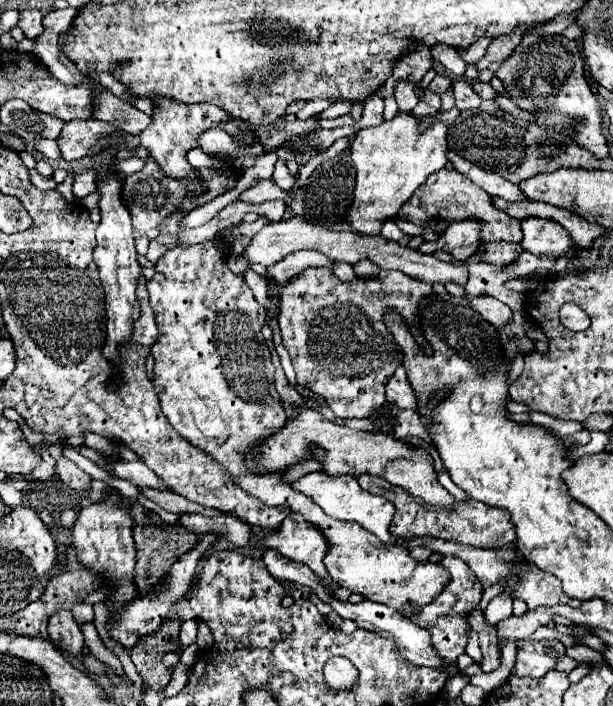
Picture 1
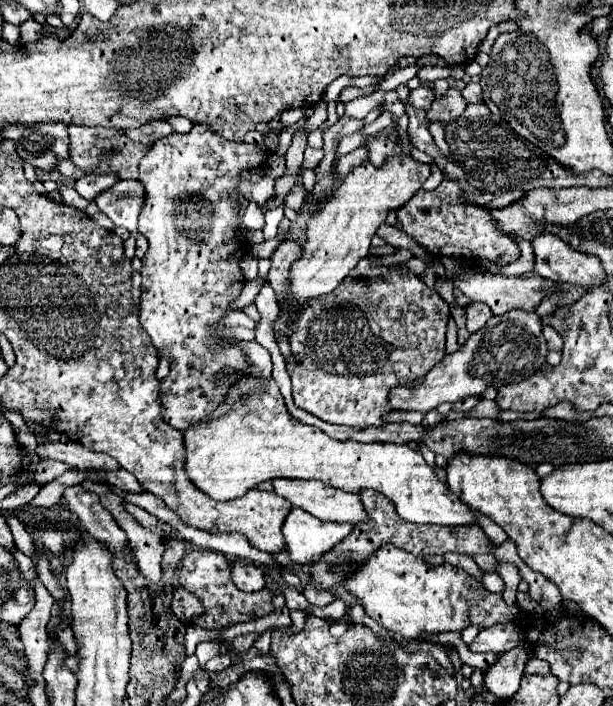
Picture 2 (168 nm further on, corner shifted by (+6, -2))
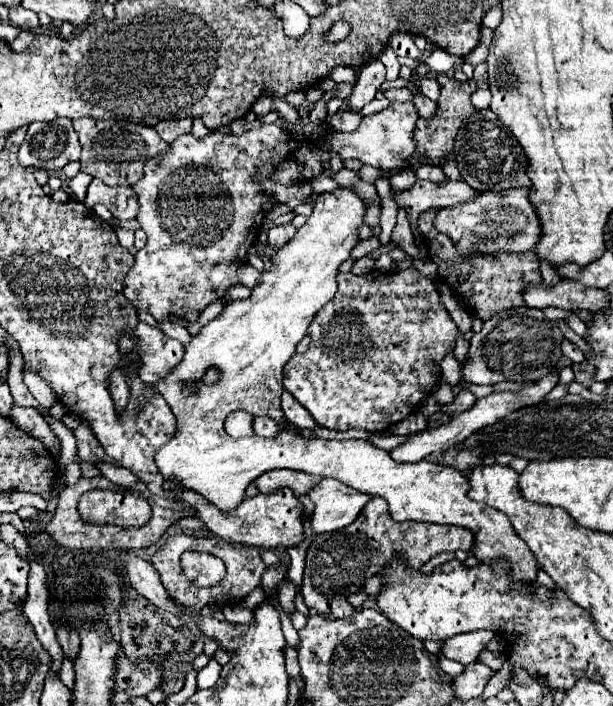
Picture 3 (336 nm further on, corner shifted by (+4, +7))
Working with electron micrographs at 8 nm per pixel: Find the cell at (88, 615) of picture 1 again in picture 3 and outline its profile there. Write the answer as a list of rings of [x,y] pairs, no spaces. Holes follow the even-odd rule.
[[[63,658],[63,664],[61,664],[61,670],[59,670],[59,678],[61,678],[61,682],[69,688],[69,690],[73,690],[73,678],[75,678],[75,674],[73,674],[73,662],[71,662],[71,658]]]

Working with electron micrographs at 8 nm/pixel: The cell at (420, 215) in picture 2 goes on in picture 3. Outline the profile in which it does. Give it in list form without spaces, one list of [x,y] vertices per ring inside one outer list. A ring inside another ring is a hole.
[[[429,210],[419,214],[417,218],[417,228],[427,244],[427,254],[429,258],[439,266],[439,276],[447,280],[447,284],[461,294],[465,306],[469,310],[473,310],[481,320],[489,320],[493,314],[507,310],[507,308],[515,308],[515,306],[523,306],[521,300],[521,292],[523,288],[527,288],[529,284],[539,284],[541,282],[541,274],[539,274],[539,260],[537,254],[527,250],[527,252],[497,252],[497,254],[477,254],[477,256],[463,256],[457,248],[455,242],[445,236],[439,234],[439,230],[435,228],[435,216],[439,210]]]

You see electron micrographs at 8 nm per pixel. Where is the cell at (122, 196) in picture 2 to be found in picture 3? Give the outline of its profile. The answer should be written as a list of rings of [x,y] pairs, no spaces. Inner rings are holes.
[[[95,178],[87,190],[87,198],[85,204],[91,208],[95,204],[105,204],[111,214],[119,220],[133,220],[139,214],[139,204],[137,204],[137,196],[135,190],[129,186],[107,186],[103,184],[99,178]]]

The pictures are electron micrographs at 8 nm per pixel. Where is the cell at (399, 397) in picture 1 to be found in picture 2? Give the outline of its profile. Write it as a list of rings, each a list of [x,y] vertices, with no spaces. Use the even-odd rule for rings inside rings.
[[[509,311],[505,315],[491,317],[485,327],[473,333],[457,353],[447,355],[441,363],[437,363],[421,383],[393,389],[389,395],[391,407],[427,413],[445,401],[455,403],[473,395],[481,395],[487,387],[499,389],[501,385],[525,381],[525,377],[531,377],[547,363],[549,347],[541,329],[543,323],[537,313]]]

